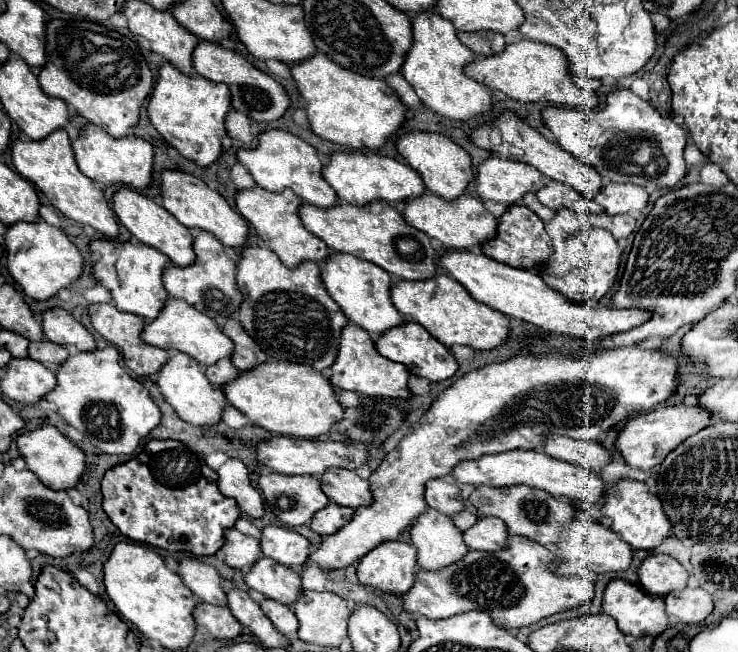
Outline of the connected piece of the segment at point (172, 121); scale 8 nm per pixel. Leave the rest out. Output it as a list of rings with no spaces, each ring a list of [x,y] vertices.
[[[163,63],[153,95],[147,105],[153,127],[173,145],[183,157],[191,159],[197,167],[209,167],[221,157],[221,139],[227,135],[225,117],[231,109],[231,93],[227,85],[213,83],[203,77],[187,77],[171,63]]]

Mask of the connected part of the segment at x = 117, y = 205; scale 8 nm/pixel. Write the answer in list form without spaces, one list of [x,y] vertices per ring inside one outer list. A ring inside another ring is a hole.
[[[121,187],[113,197],[113,209],[119,221],[131,231],[133,237],[137,237],[141,243],[159,249],[163,255],[167,255],[173,265],[177,267],[189,267],[195,263],[195,251],[193,251],[193,235],[187,227],[183,227],[167,209],[159,207],[153,199],[129,189]]]

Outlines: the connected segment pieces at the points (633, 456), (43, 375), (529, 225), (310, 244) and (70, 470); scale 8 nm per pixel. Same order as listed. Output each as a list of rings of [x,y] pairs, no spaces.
[[[681,403],[681,405],[659,407],[655,411],[649,411],[645,415],[631,419],[617,437],[617,449],[623,453],[623,459],[627,461],[627,465],[641,469],[641,471],[651,471],[653,467],[663,463],[663,459],[667,457],[667,453],[671,453],[671,449],[679,447],[679,443],[699,433],[707,425],[711,425],[711,415],[707,413],[707,409],[699,405],[689,407]]]
[[[11,359],[5,377],[1,379],[1,391],[23,405],[35,405],[55,389],[55,385],[55,373],[33,359]]]
[[[511,205],[499,221],[497,237],[483,243],[481,251],[487,257],[515,269],[537,269],[545,265],[547,259],[553,255],[553,245],[551,245],[551,237],[547,237],[543,221],[531,209],[527,209],[525,205]]]
[[[253,187],[237,193],[237,211],[247,219],[247,223],[257,231],[257,235],[273,249],[273,253],[277,253],[281,263],[291,269],[299,267],[299,263],[303,261],[315,261],[315,263],[325,261],[331,255],[329,247],[303,227],[299,219],[301,203],[303,203],[301,197],[295,195],[291,189],[285,189],[283,193],[271,193],[261,187]]]
[[[45,425],[31,433],[19,435],[17,447],[21,451],[21,457],[27,463],[27,469],[33,471],[43,481],[43,485],[47,485],[55,491],[65,491],[65,489],[75,487],[85,469],[85,453],[53,425]]]

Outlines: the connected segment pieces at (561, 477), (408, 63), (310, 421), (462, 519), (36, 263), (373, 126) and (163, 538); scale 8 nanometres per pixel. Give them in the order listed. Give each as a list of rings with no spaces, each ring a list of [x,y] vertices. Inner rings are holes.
[[[505,451],[499,455],[487,455],[479,461],[463,461],[457,465],[455,473],[451,475],[457,483],[471,483],[471,485],[489,485],[489,487],[513,487],[513,485],[527,485],[533,489],[547,491],[555,497],[563,495],[571,501],[585,501],[585,503],[597,503],[599,497],[605,493],[605,483],[601,479],[599,471],[583,469],[577,465],[569,465],[561,459],[555,459],[551,455],[545,455],[541,451]]]
[[[437,11],[417,13],[413,17],[413,47],[405,55],[401,75],[415,89],[419,99],[435,113],[449,117],[453,121],[481,119],[493,109],[491,89],[469,79],[463,67],[475,59],[473,51],[467,49],[455,33],[451,21],[443,19]]]
[[[267,361],[251,371],[243,371],[235,381],[223,385],[223,393],[233,407],[249,417],[251,423],[271,433],[297,439],[315,439],[325,435],[339,419],[343,419],[343,407],[335,395],[335,387],[309,365]]]
[[[467,507],[463,513],[459,513],[457,517],[453,517],[453,523],[457,525],[459,531],[467,531],[469,527],[473,527],[477,523],[477,519],[479,519],[479,515],[477,515],[475,507]]]
[[[45,221],[35,223],[15,223],[5,233],[5,245],[7,245],[7,269],[11,277],[21,285],[27,297],[35,301],[47,301],[55,297],[61,289],[69,287],[75,279],[83,273],[83,255],[79,249],[67,239],[67,235],[51,227]]]
[[[317,53],[299,65],[291,65],[291,73],[301,97],[309,103],[307,117],[313,133],[347,149],[383,149],[407,119],[407,107],[395,97],[395,91],[387,81],[347,71],[323,53]]]
[[[149,441],[141,453],[105,473],[101,483],[103,511],[131,541],[171,553],[215,555],[223,547],[225,529],[231,529],[239,519],[235,501],[219,493],[217,479],[203,457],[191,453],[183,443]]]

